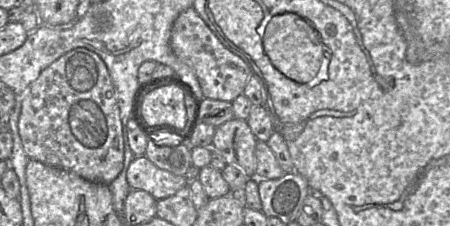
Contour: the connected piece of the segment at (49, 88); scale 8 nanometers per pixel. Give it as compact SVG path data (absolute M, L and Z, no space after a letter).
M73 49L41 71L26 89L18 130L29 159L109 185L124 163L122 123L107 66L95 52Z

